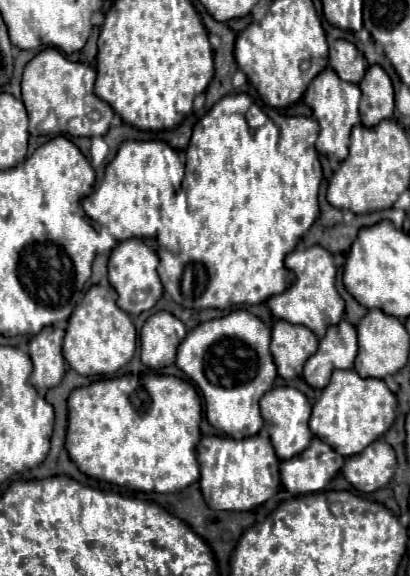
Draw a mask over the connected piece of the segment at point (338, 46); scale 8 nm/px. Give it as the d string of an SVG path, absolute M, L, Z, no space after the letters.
M338 38L330 44L330 68L336 70L342 80L358 84L364 78L366 62L362 52L352 42Z

